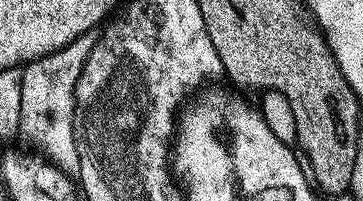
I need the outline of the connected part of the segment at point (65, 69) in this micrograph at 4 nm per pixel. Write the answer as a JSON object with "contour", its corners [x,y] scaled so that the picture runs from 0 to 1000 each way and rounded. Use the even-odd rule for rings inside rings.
{"contour":[[[251,154],[198,194],[171,244],[138,264],[129,284],[107,284],[105,299],[83,308],[61,343],[61,448],[55,453],[55,662],[74,682],[102,751],[152,846],[163,861],[185,861],[198,891],[212,886],[223,851],[220,771],[212,766],[212,692],[204,672],[204,458],[209,453],[212,398],[220,393],[223,343],[245,284],[259,219],[273,194],[267,159]]]}

